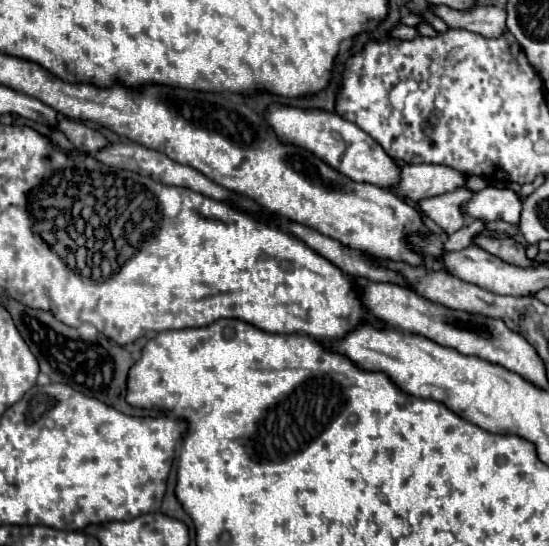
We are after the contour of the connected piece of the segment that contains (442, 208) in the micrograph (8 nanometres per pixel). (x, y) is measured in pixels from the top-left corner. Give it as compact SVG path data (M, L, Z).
M456 189L456 191L450 191L448 195L420 199L418 209L424 215L428 215L436 225L440 225L446 235L452 235L454 231L464 227L464 215L460 213L460 205L470 197L472 197L472 191Z

